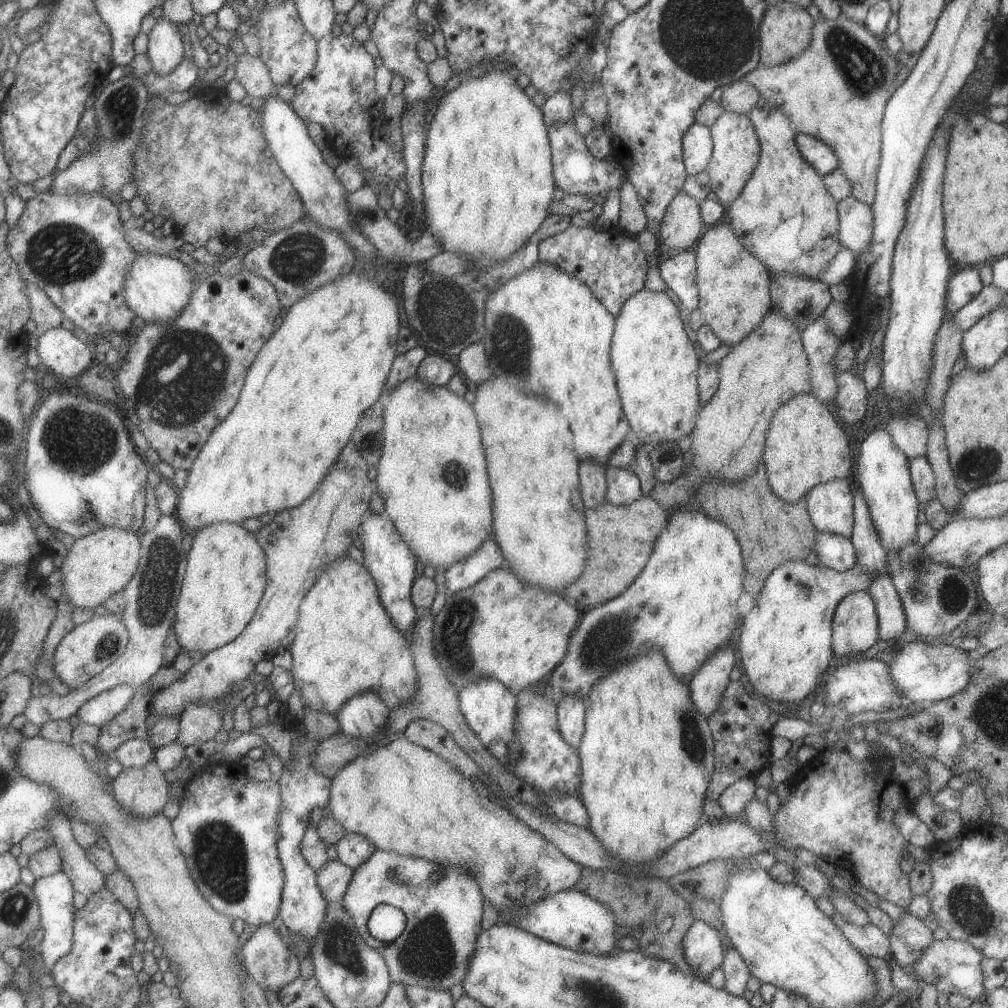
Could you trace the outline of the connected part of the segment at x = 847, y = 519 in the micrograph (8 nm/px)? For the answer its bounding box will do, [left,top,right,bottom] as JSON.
[805,479,854,538]

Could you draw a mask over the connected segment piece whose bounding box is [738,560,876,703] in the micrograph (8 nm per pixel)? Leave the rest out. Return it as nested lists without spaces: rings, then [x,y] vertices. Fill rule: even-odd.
[[[789,560],[788,562],[782,562],[782,564],[780,564],[780,566],[778,566],[778,568],[776,568],[768,578],[766,578],[766,582],[764,582],[764,588],[762,588],[760,596],[755,599],[757,604],[756,607],[753,608],[746,617],[744,617],[743,624],[740,626],[740,636],[738,636],[738,642],[740,642],[740,644],[738,646],[738,650],[740,650],[742,664],[744,664],[744,672],[747,675],[747,680],[749,680],[749,688],[767,701],[778,700],[778,702],[790,703],[800,702],[800,700],[807,698],[809,694],[819,692],[820,687],[825,682],[824,680],[826,680],[823,674],[828,670],[828,666],[830,666],[830,662],[832,662],[832,658],[835,655],[832,648],[832,632],[836,607],[845,596],[848,596],[848,594],[852,594],[852,592],[856,591],[867,591],[868,588],[870,588],[870,584],[872,584],[872,578],[874,578],[874,576],[876,576],[876,574],[868,572],[866,568],[862,568],[859,564],[854,566],[854,568],[850,568],[850,570],[836,572],[833,568],[828,568],[822,564],[814,566],[801,560]]]

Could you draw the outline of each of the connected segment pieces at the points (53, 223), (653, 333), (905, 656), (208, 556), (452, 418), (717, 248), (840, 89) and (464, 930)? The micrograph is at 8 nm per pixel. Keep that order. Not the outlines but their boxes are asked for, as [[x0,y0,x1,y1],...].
[[6,192,139,338],[610,290,701,444],[887,639,970,704],[172,523,268,655],[374,376,493,570],[696,225,773,344],[743,14,902,206],[335,850,484,992]]

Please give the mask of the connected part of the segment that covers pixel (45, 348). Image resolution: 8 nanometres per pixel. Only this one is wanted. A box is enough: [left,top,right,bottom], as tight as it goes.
[36,328,94,378]

